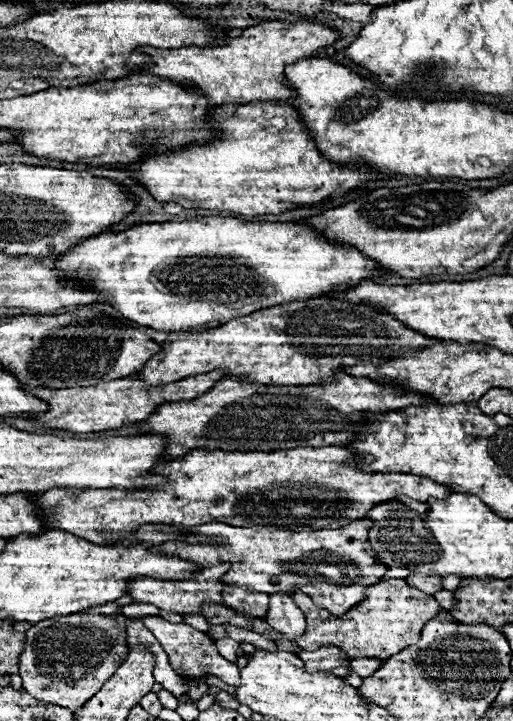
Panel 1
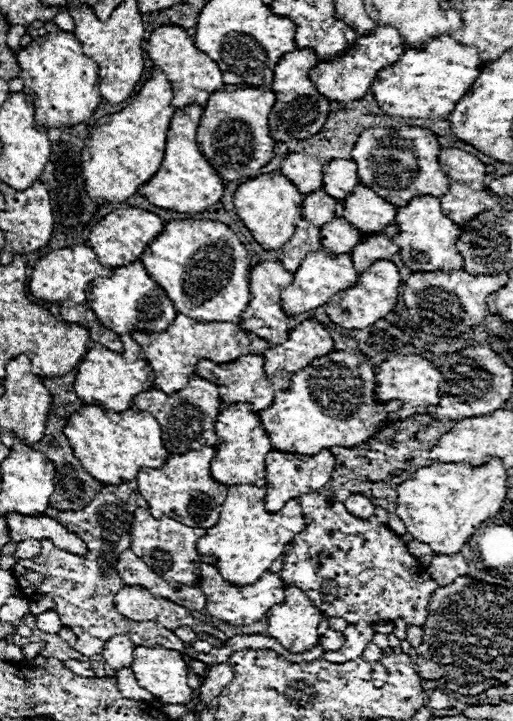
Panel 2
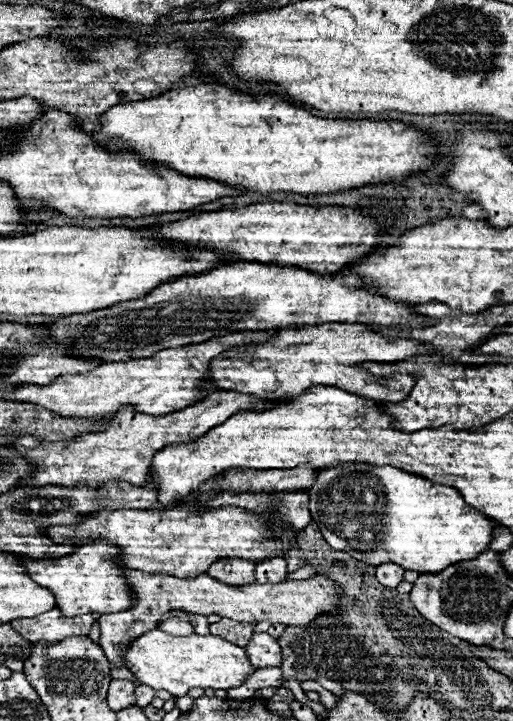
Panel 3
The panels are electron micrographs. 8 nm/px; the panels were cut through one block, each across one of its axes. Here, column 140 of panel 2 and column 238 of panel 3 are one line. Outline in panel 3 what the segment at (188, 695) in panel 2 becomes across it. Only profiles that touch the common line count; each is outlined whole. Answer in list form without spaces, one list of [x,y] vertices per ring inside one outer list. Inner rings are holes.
[[[152,630],[138,638],[126,650],[126,666],[146,686],[154,690],[168,690],[176,698],[188,696],[192,688],[202,690],[230,690],[248,680],[256,668],[250,664],[246,650],[226,642],[218,636],[172,636],[160,630]]]

